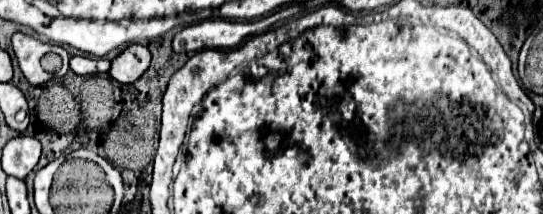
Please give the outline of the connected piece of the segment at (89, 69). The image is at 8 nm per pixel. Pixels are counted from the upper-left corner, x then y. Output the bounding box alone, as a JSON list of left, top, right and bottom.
[70,57,96,75]

